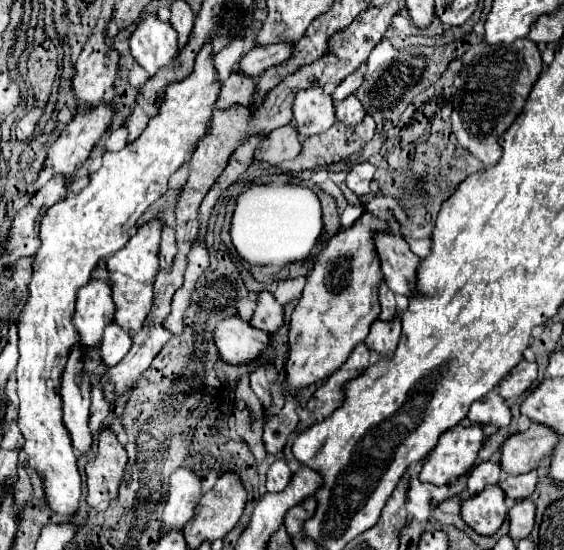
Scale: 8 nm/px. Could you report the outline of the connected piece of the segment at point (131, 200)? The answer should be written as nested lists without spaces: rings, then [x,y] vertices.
[[[208,40],[200,48],[194,70],[180,82],[172,82],[166,86],[164,98],[158,102],[158,114],[150,120],[146,130],[130,144],[126,144],[118,152],[106,152],[102,156],[102,166],[90,174],[90,182],[84,190],[78,194],[68,194],[64,200],[56,202],[48,208],[44,214],[44,220],[40,224],[40,248],[34,254],[32,262],[32,280],[28,284],[28,300],[22,308],[22,312],[16,318],[18,324],[18,348],[20,348],[20,360],[16,366],[16,380],[18,380],[18,398],[20,398],[20,412],[18,412],[18,426],[24,434],[24,452],[30,456],[30,466],[36,470],[36,474],[42,478],[44,484],[44,496],[48,500],[48,506],[58,512],[60,516],[72,518],[78,510],[80,500],[80,472],[76,466],[76,456],[72,450],[72,440],[68,436],[68,430],[62,422],[62,398],[60,398],[60,376],[66,366],[68,354],[72,344],[76,342],[76,328],[72,324],[72,312],[76,304],[76,292],[82,288],[92,270],[96,268],[98,260],[114,254],[120,250],[128,238],[132,236],[132,230],[136,228],[138,218],[144,214],[144,210],[156,202],[166,190],[170,176],[186,162],[186,158],[196,150],[198,142],[208,134],[214,102],[220,94],[220,78],[214,68],[212,60],[212,44]]]

